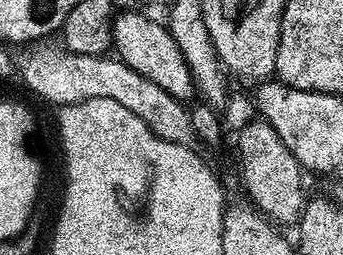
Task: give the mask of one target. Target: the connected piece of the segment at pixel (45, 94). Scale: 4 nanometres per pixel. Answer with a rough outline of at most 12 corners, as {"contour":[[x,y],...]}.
{"contour":[[35,42],[18,75],[58,107],[119,102],[161,140],[197,146],[189,108],[116,57]]}

